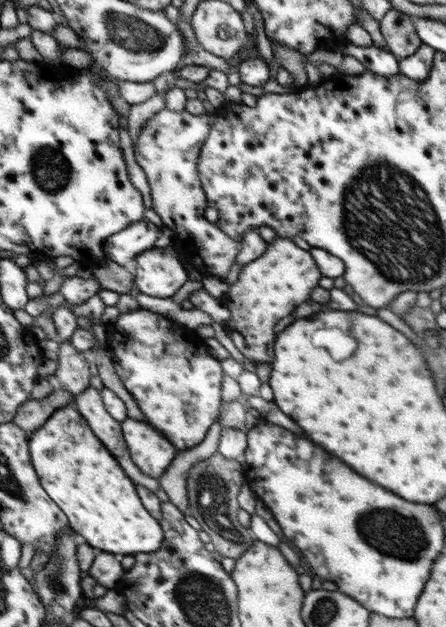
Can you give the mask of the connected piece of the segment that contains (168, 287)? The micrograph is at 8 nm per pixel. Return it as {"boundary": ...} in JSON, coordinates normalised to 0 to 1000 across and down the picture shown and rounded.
{"boundary":[[[348,392],[307,407],[305,459],[345,475],[386,475],[424,442],[401,405],[388,392]]]}

